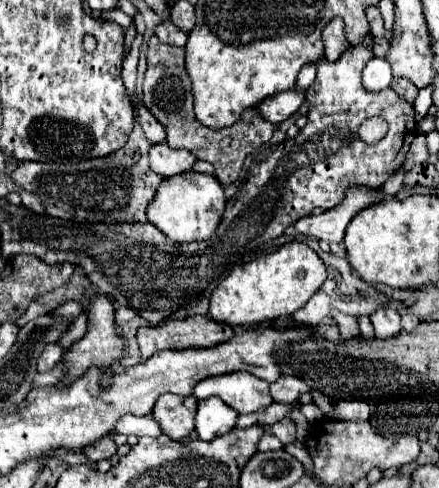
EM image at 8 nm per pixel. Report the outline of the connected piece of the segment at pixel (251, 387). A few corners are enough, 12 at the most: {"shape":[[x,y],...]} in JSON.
{"shape":[[245,371],[207,377],[195,399],[221,397],[237,413],[273,403],[269,383]]}

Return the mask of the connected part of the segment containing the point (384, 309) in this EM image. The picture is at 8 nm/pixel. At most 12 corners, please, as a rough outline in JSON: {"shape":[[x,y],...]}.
{"shape":[[381,305],[371,313],[377,339],[395,337],[401,331],[397,309]]}

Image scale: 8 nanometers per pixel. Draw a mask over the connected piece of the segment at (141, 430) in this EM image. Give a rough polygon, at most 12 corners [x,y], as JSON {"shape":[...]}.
{"shape":[[121,417],[113,435],[159,437],[161,427],[147,417]]}

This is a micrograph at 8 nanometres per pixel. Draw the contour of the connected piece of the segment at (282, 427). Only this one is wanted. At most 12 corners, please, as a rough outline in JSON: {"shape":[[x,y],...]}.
{"shape":[[283,417],[271,425],[283,445],[296,439],[295,423]]}

